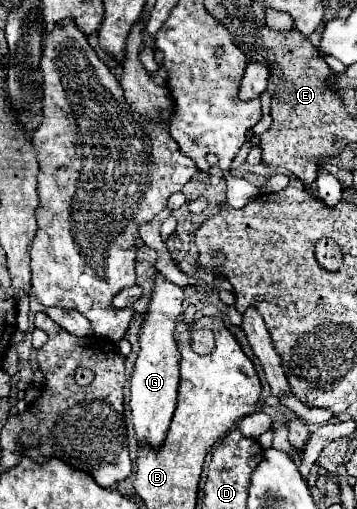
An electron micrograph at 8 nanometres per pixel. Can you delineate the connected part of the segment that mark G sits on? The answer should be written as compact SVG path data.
M163 275L155 277L155 287L139 331L139 353L131 375L129 405L139 443L149 443L153 447L163 443L177 407L179 349L175 343L175 327L183 315L183 299L183 287L171 283Z

